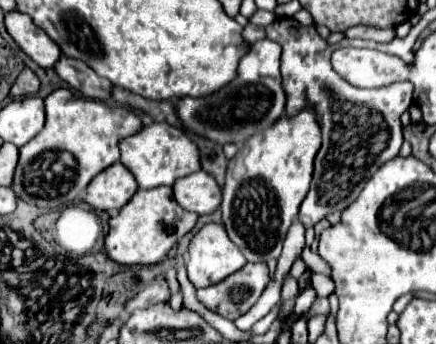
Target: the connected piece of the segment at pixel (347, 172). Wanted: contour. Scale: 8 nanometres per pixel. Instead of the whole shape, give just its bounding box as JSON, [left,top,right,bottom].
[266,17,412,227]

